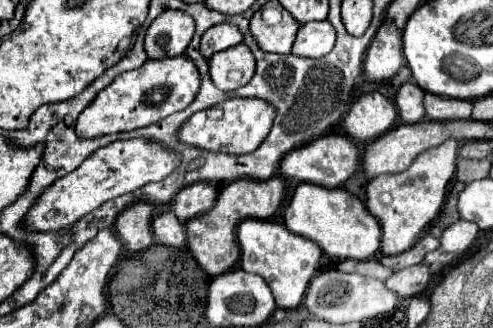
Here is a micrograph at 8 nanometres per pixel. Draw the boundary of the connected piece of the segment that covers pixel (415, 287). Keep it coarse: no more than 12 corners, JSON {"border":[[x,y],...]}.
{"border":[[415,264],[393,272],[385,286],[401,298],[421,294],[429,284],[429,266]]}

